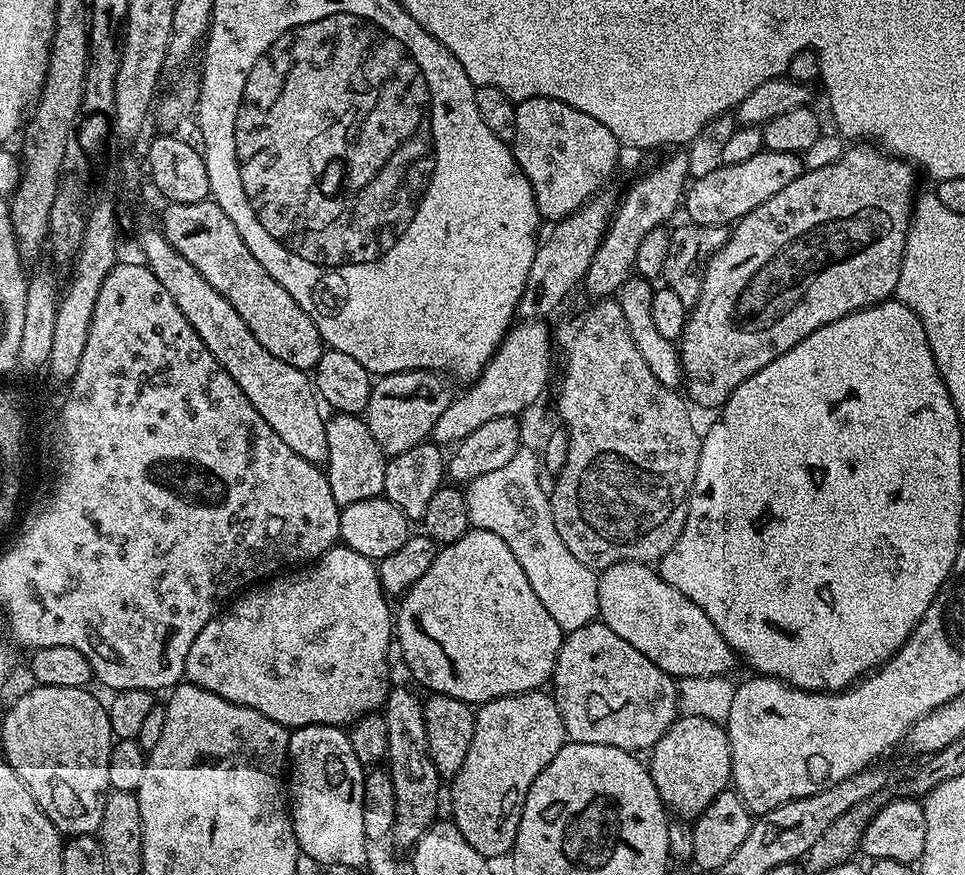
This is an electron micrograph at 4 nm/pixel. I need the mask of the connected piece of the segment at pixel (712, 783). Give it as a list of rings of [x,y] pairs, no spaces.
[[[677,715],[676,721],[658,738],[646,760],[648,772],[665,809],[673,817],[695,821],[718,794],[732,783],[732,755],[728,730],[723,723],[701,716]]]

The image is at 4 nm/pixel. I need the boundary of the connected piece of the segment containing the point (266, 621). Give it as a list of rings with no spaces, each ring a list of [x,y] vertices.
[[[337,546],[322,553],[311,566],[304,566],[299,570],[277,575],[265,584],[268,584],[265,588],[253,587],[251,590],[245,591],[235,602],[229,603],[227,605],[228,613],[225,616],[217,615],[200,631],[198,638],[194,638],[194,646],[190,646],[190,654],[186,654],[184,675],[187,683],[196,684],[202,690],[210,690],[235,704],[258,710],[266,718],[284,725],[289,730],[301,728],[307,724],[351,726],[362,717],[383,709],[384,701],[388,699],[390,691],[388,647],[391,644],[393,647],[394,644],[394,612],[391,607],[388,609],[390,600],[383,586],[380,585],[380,573],[373,560],[362,558],[362,554],[358,554],[358,550]]]

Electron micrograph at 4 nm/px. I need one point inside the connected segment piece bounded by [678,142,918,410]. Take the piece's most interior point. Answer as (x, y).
(830, 244)

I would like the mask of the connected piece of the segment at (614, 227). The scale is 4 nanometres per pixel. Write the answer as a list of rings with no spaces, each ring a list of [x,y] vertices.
[[[668,156],[661,164],[656,164],[645,176],[640,176],[628,188],[628,193],[615,205],[612,220],[600,246],[598,254],[594,254],[594,262],[590,262],[590,270],[584,276],[582,288],[592,298],[612,298],[620,291],[633,275],[638,246],[646,239],[646,234],[655,228],[663,228],[668,219],[682,208],[684,193],[690,183],[688,175],[688,157]]]

